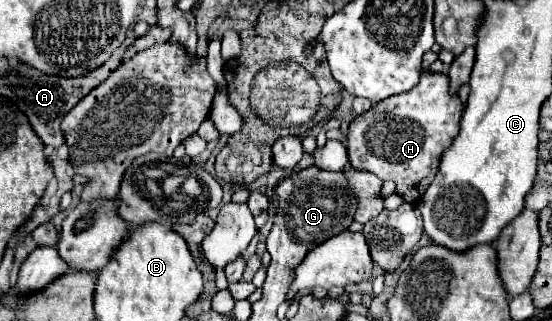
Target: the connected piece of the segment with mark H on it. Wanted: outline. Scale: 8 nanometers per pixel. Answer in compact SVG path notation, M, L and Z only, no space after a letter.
M426 70L416 88L374 104L350 122L346 142L350 164L376 174L380 180L394 180L396 192L404 194L408 204L416 204L434 180L442 152L458 136L462 110L460 98L448 90L448 76Z

